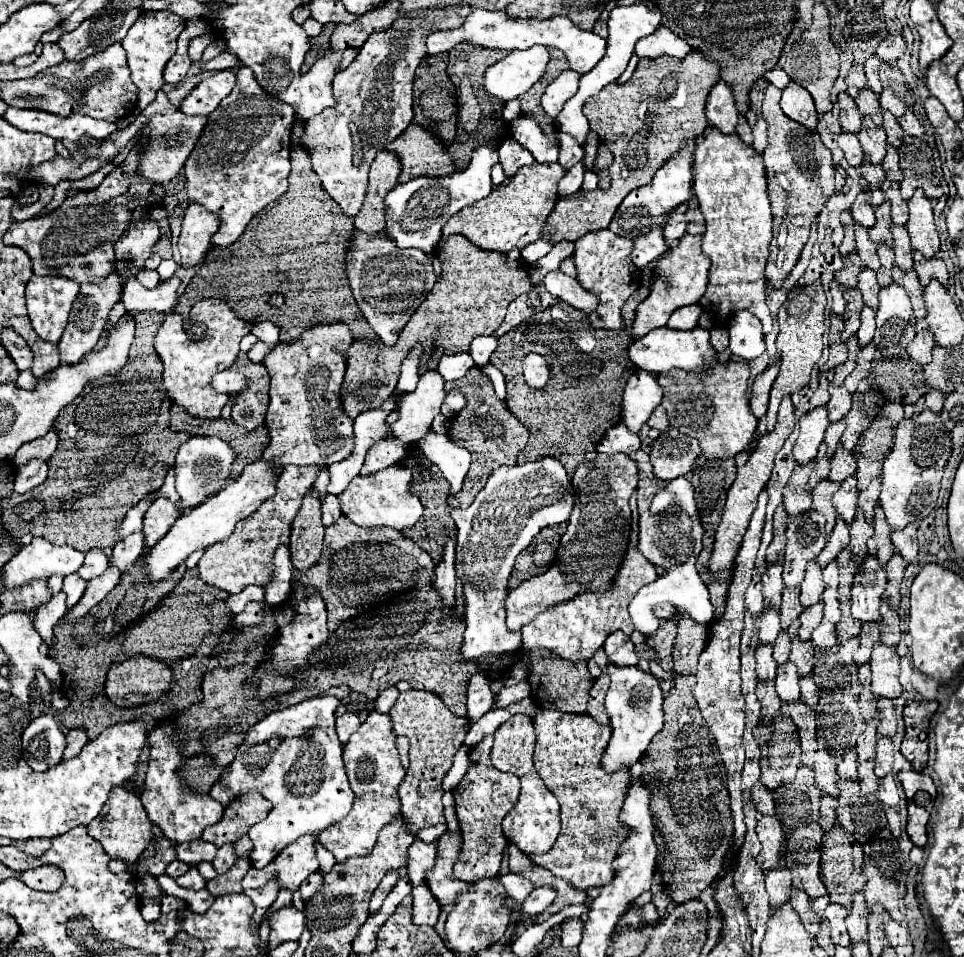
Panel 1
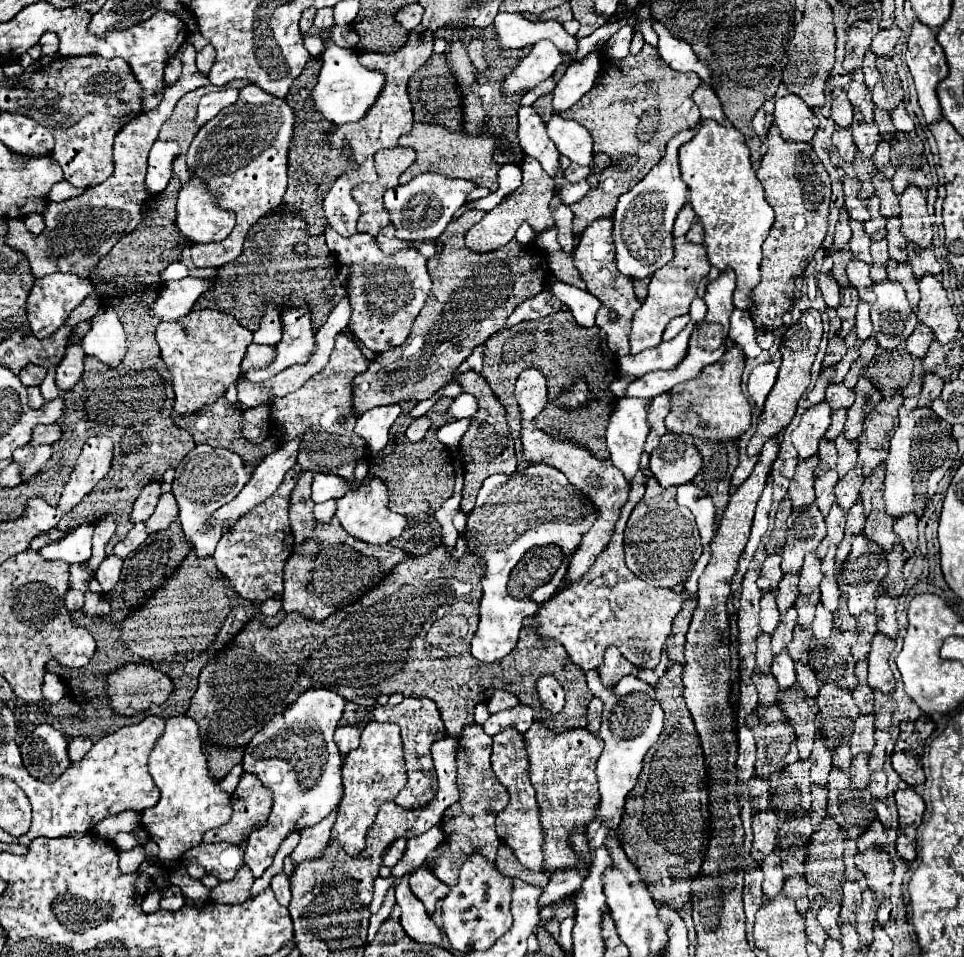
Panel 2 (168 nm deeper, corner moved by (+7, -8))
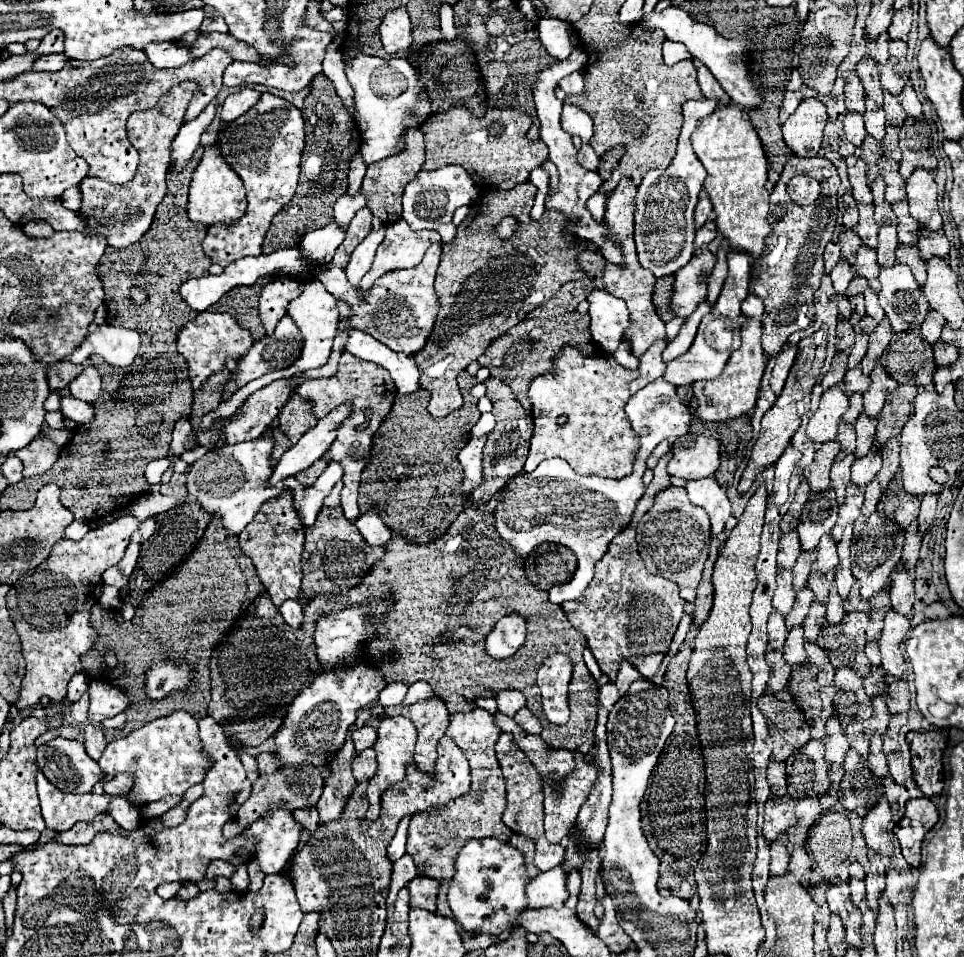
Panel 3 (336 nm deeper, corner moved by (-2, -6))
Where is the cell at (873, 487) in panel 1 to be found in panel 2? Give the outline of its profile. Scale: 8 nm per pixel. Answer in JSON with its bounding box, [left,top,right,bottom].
[861,468,883,506]

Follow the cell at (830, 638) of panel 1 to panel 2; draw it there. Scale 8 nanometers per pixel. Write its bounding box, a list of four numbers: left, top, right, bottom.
[811,606,833,640]

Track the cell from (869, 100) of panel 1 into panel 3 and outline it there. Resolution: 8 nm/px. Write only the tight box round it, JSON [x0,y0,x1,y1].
[856,58,882,106]

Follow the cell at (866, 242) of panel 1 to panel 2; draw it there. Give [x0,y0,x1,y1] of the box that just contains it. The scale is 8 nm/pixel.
[849,220,871,264]

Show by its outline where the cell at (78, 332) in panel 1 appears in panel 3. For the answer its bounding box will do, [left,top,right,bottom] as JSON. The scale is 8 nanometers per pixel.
[70,366,102,404]

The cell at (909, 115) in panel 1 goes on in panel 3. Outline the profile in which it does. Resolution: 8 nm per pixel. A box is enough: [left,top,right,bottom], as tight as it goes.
[898,82,922,116]

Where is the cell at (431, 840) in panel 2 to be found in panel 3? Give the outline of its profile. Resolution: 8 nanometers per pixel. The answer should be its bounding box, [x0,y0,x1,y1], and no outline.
[388,854,416,904]

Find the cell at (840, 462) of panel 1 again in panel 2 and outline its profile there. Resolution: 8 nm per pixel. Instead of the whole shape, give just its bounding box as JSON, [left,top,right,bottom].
[835,436,857,478]

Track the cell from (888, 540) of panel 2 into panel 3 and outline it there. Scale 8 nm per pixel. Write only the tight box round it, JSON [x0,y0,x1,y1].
[878,470,920,528]

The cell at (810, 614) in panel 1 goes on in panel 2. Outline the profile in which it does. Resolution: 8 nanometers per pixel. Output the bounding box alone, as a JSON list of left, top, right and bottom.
[795,590,819,626]

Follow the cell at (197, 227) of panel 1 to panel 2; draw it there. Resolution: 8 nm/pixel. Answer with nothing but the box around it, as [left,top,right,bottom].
[177,178,235,244]

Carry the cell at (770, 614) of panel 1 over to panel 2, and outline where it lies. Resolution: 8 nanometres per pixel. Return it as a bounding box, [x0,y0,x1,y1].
[761,592,779,634]

